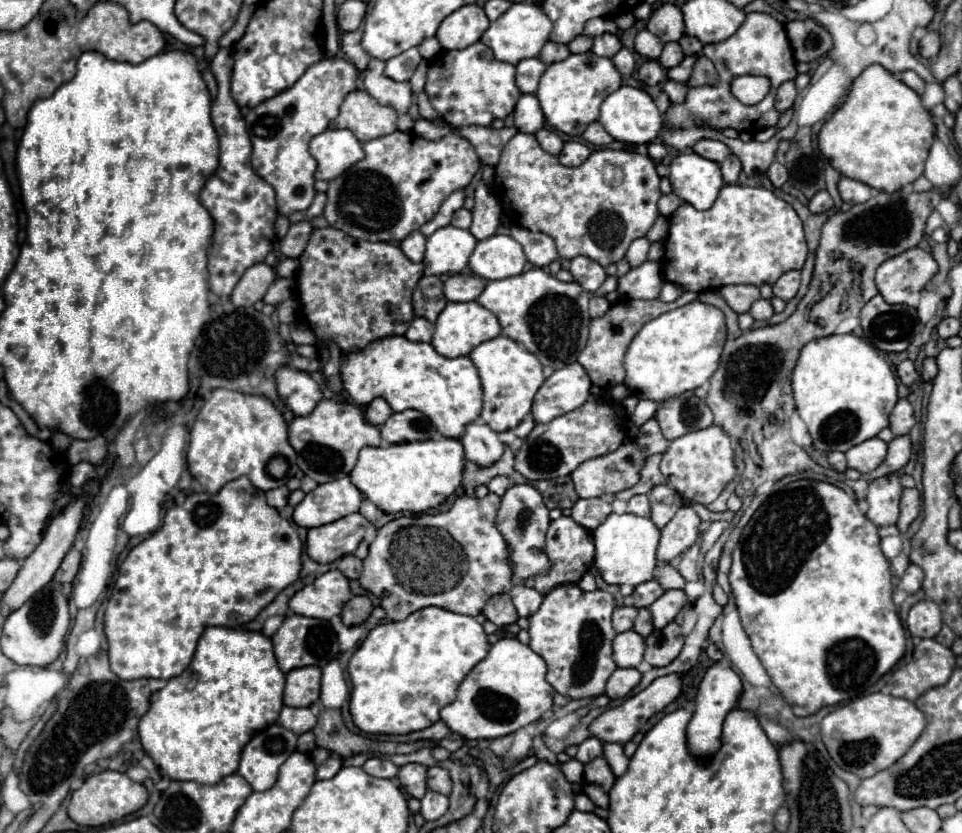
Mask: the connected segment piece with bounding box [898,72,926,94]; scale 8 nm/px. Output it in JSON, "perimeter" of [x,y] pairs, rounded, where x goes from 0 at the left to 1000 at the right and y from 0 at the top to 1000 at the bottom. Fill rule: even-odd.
{"perimeter":[[[938,86],[938,89],[933,89],[933,94],[940,98],[940,101],[944,101],[948,108],[952,108],[954,113],[960,113],[960,96],[952,89],[952,86]]]}

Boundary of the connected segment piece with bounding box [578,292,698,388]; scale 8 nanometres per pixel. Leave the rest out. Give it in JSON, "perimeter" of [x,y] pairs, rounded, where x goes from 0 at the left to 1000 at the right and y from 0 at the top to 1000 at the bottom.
{"perimeter":[[[711,351],[705,360],[701,363],[688,363],[688,360],[644,360],[640,365],[634,367],[634,372],[626,379],[626,382],[617,382],[613,387],[613,406],[611,406],[611,413],[609,418],[603,423],[601,427],[601,435],[607,439],[607,444],[611,447],[615,461],[624,463],[624,466],[636,466],[640,461],[647,461],[649,459],[649,439],[647,439],[647,432],[649,432],[649,425],[657,411],[657,406],[661,403],[661,399],[678,382],[694,375],[694,372],[701,372],[701,370],[707,370],[719,360],[723,360],[726,353],[723,351]]]}

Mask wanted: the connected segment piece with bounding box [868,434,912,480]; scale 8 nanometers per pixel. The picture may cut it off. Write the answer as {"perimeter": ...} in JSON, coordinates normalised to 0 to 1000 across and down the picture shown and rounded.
{"perimeter":[[[944,521],[931,523],[931,526],[923,533],[923,547],[921,547],[921,552],[919,552],[909,567],[904,567],[902,574],[904,574],[904,576],[911,576],[911,574],[915,574],[915,571],[933,567],[936,562],[940,562],[940,559],[944,557],[946,545],[948,545],[946,523],[944,523]]]}

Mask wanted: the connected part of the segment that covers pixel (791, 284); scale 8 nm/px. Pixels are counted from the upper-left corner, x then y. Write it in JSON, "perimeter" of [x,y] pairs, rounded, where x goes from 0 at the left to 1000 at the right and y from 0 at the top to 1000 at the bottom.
{"perimeter":[[[821,324],[821,327],[815,327],[805,341],[805,355],[813,358],[815,363],[823,360],[830,351],[830,343],[832,343],[832,324]]]}

